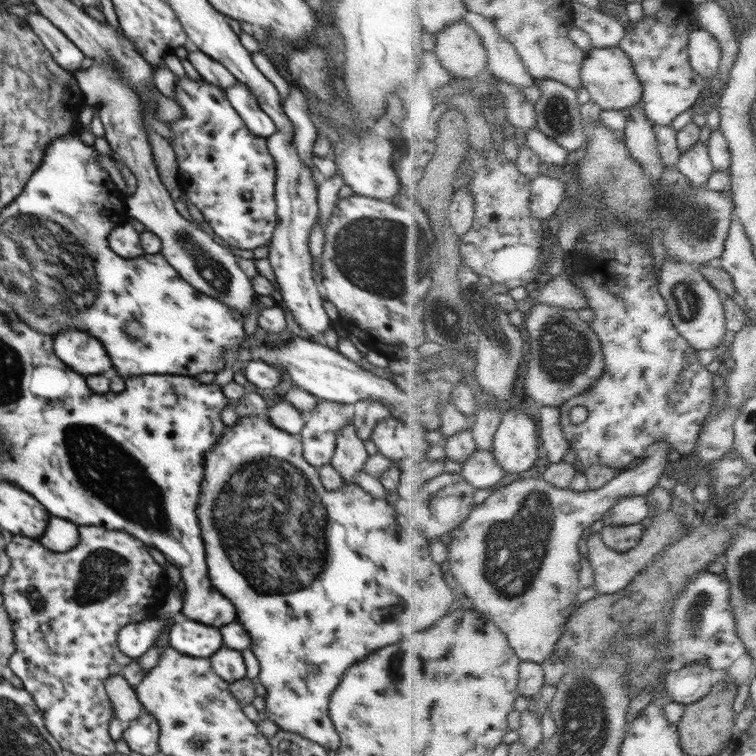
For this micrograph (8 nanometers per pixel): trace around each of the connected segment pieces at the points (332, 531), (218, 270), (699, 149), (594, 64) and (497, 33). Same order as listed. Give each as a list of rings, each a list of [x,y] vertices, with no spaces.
[[[266,416],[240,417],[234,426],[226,427],[224,434],[214,442],[206,454],[206,472],[204,472],[198,504],[196,511],[205,544],[208,578],[236,606],[236,612],[238,612],[236,621],[244,626],[252,639],[252,652],[260,665],[260,682],[269,692],[265,700],[264,718],[272,720],[280,730],[294,732],[300,737],[325,747],[329,752],[336,752],[341,741],[329,716],[329,702],[332,692],[337,688],[344,672],[352,664],[364,660],[374,650],[400,642],[402,636],[420,634],[424,630],[430,630],[438,620],[442,620],[442,616],[448,614],[450,608],[457,607],[459,601],[456,598],[456,592],[452,590],[453,581],[441,555],[441,549],[426,538],[421,526],[406,520],[405,508],[396,499],[374,498],[372,494],[360,488],[355,482],[344,484],[336,490],[326,490],[320,482],[318,469],[304,458],[301,440],[296,439],[296,435],[288,434],[288,432],[272,426],[272,422]]]
[[[93,62],[90,68],[77,71],[75,78],[85,97],[85,105],[99,106],[97,115],[101,118],[105,130],[103,137],[108,141],[114,159],[126,164],[136,177],[137,189],[125,199],[130,219],[142,222],[146,230],[160,238],[161,256],[185,282],[246,316],[254,303],[255,290],[248,276],[238,266],[236,256],[229,249],[214,242],[205,231],[176,211],[174,201],[155,167],[138,94],[124,82],[120,72],[116,72],[106,62],[100,64]]]
[[[700,140],[692,150],[684,151],[679,168],[696,188],[706,186],[715,172],[709,144],[706,145]]]
[[[621,47],[593,48],[588,52],[582,69],[584,87],[604,110],[622,110],[644,102],[645,86],[642,84],[633,59]]]
[[[469,8],[465,20],[484,40],[489,50],[489,67],[496,77],[516,83],[523,89],[536,84],[536,78],[524,63],[517,46],[502,34],[494,19]]]

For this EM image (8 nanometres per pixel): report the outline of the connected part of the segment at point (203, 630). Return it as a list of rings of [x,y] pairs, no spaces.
[[[183,617],[179,620],[184,622],[172,624],[168,631],[168,642],[174,650],[191,657],[211,657],[223,647],[218,627],[204,626]]]

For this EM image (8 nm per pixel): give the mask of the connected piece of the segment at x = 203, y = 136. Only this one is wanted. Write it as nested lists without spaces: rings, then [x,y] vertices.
[[[188,76],[186,78],[177,78],[176,84],[174,84],[174,98],[176,103],[182,105],[184,109],[184,118],[175,120],[172,122],[166,122],[170,124],[174,132],[174,152],[176,153],[176,162],[178,163],[179,176],[182,179],[182,190],[186,200],[190,200],[192,204],[196,205],[196,208],[200,210],[205,222],[207,222],[214,230],[214,233],[218,235],[224,242],[227,242],[230,246],[236,247],[242,250],[254,250],[260,246],[268,247],[271,244],[271,239],[274,233],[274,229],[277,225],[277,204],[275,201],[275,182],[276,182],[276,165],[274,165],[274,157],[270,154],[267,147],[267,141],[265,138],[254,136],[242,122],[241,116],[236,112],[236,109],[226,100],[225,89],[219,86],[214,86],[210,83],[206,83],[204,80],[192,80]]]

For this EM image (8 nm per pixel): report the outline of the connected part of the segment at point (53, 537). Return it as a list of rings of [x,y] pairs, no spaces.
[[[50,516],[44,533],[38,540],[44,548],[54,552],[66,552],[78,544],[78,526],[62,518]]]

